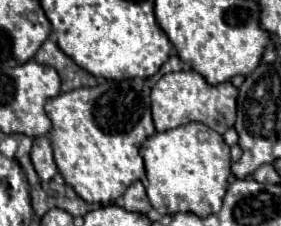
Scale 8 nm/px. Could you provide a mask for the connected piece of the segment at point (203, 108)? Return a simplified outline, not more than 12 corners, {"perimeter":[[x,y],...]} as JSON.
{"perimeter":[[166,73],[150,95],[156,131],[200,121],[224,135],[238,89]]}

